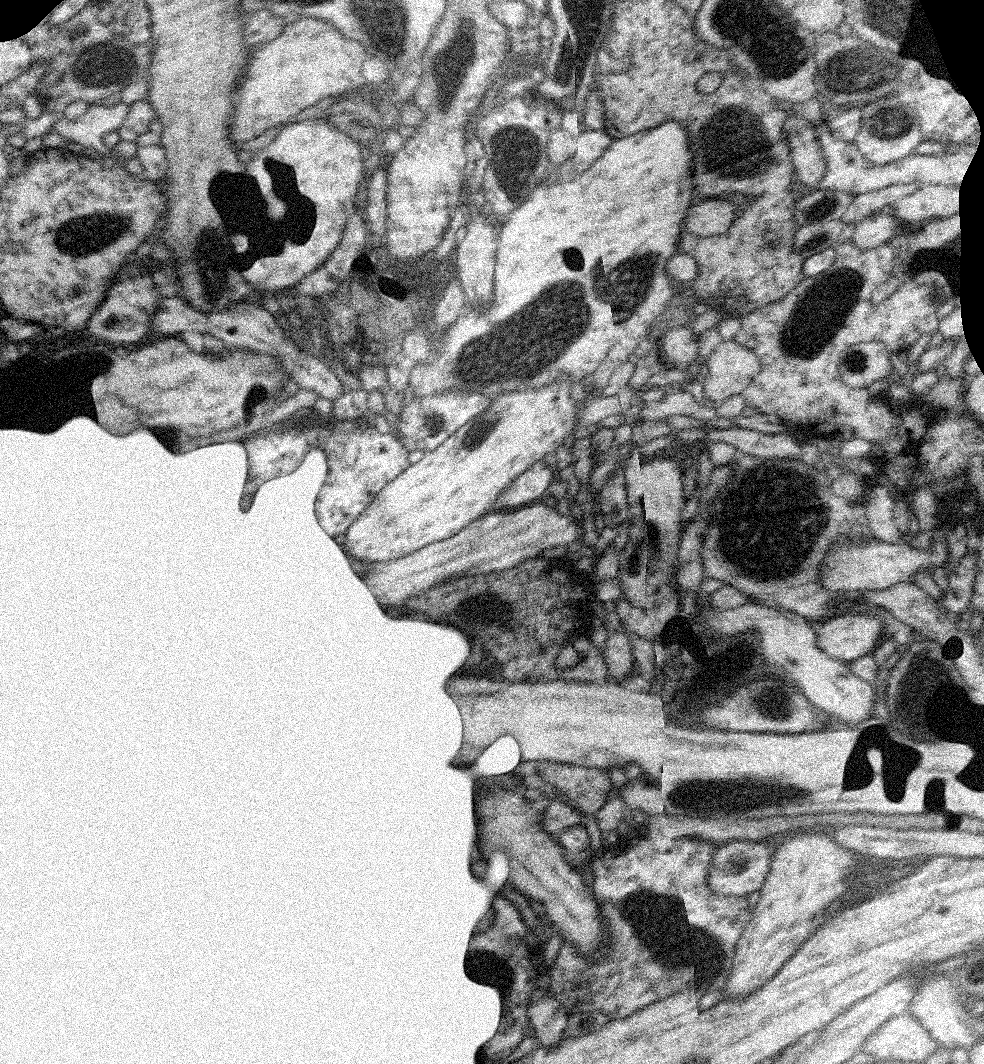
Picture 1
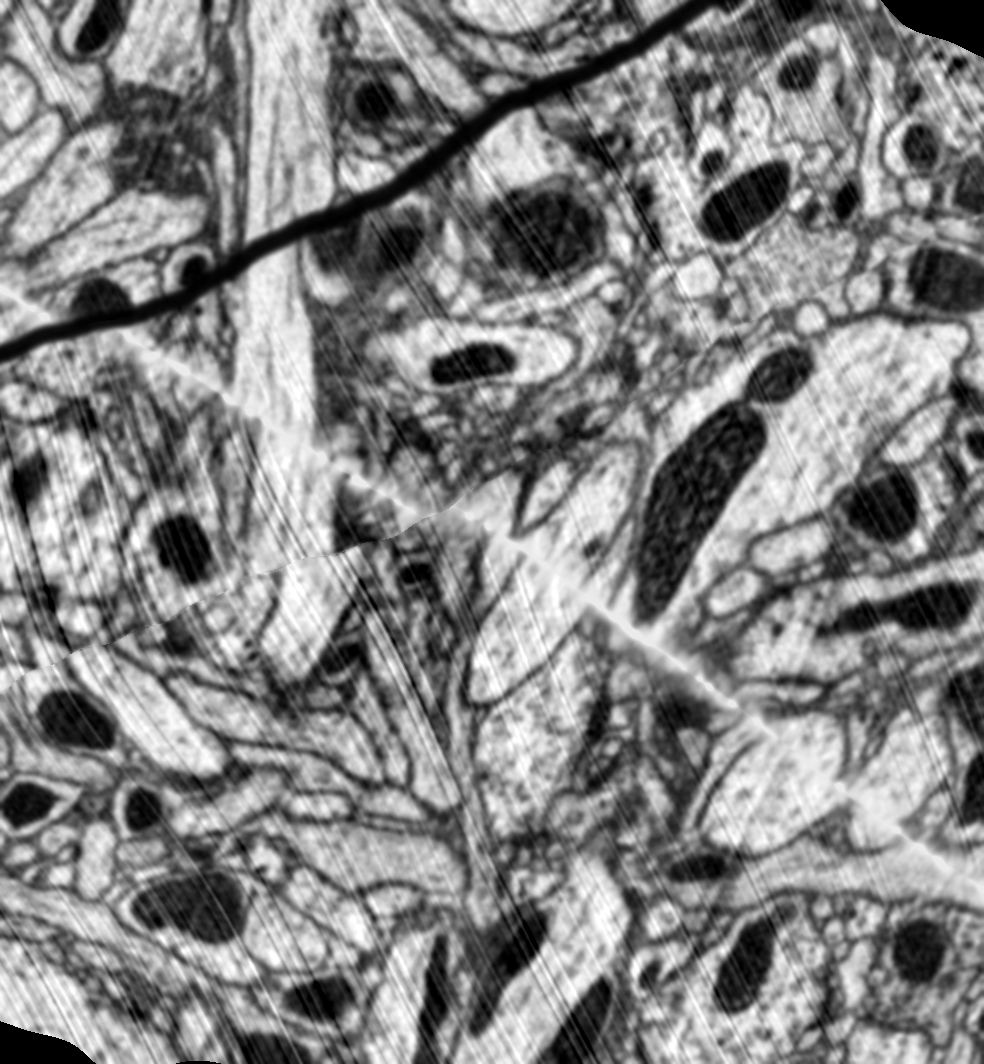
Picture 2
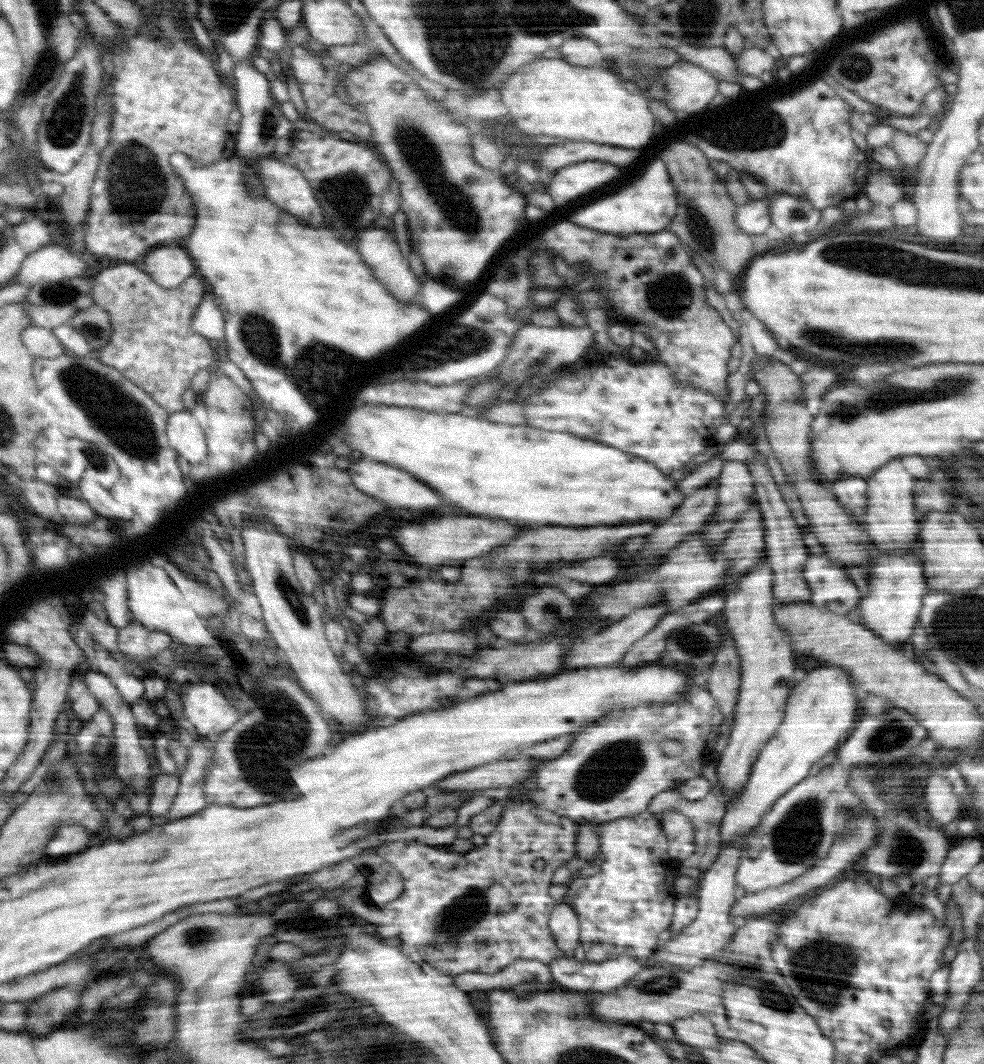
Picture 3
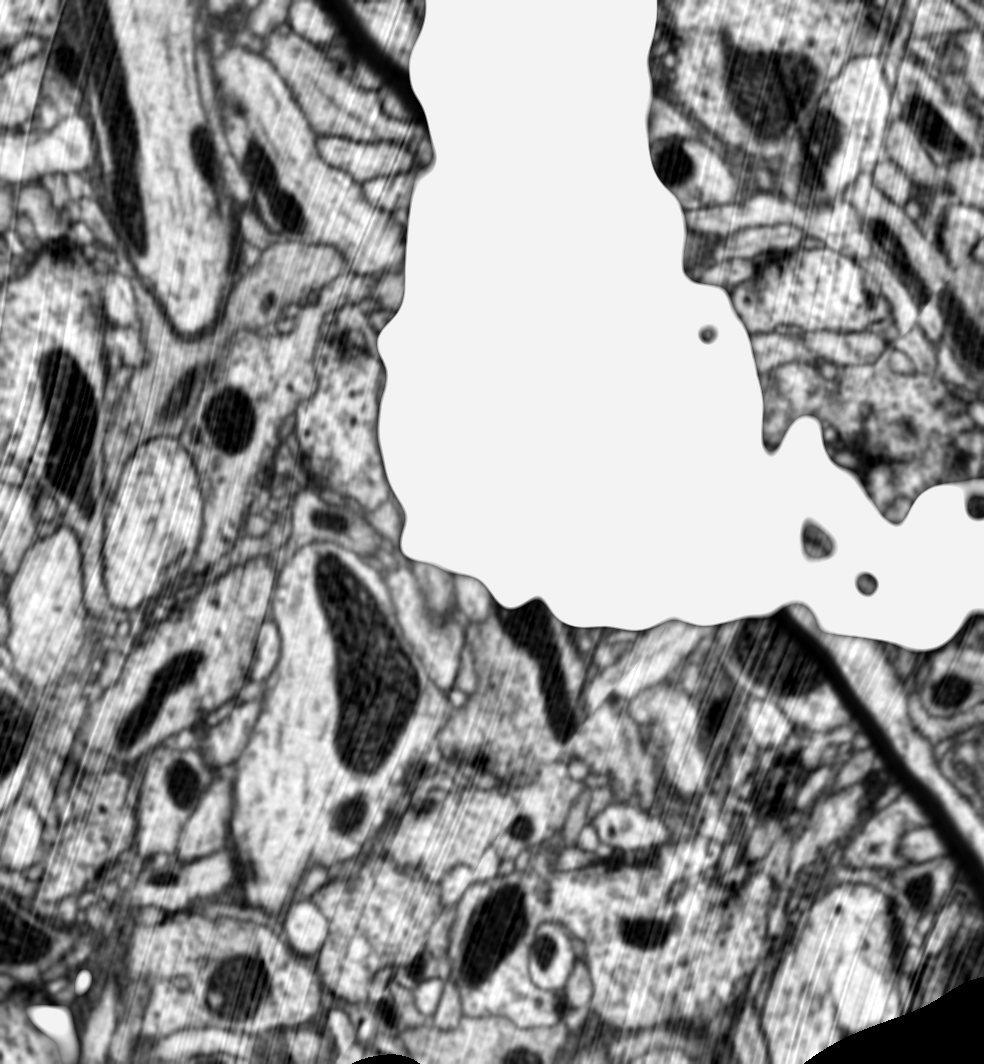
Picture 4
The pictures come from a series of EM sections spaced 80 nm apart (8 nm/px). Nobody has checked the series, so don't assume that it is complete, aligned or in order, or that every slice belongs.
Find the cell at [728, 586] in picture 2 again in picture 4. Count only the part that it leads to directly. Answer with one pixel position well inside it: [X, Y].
[267, 652]

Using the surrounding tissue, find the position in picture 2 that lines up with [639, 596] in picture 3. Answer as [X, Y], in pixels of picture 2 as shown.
[401, 639]

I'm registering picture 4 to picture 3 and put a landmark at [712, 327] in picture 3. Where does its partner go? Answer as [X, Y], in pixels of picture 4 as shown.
[246, 363]

